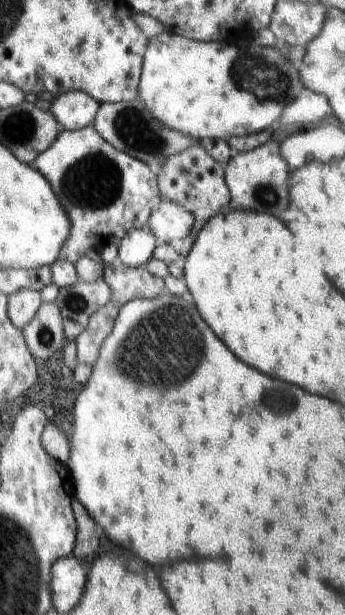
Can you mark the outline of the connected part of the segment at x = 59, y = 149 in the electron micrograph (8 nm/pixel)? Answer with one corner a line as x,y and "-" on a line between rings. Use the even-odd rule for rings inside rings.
92,125
79,131
60,129
53,143
34,160
33,166
50,183
69,216
70,234
58,259
72,264
90,248
100,252
112,238
120,240
129,230
146,226
161,200
157,178
150,167
116,150

